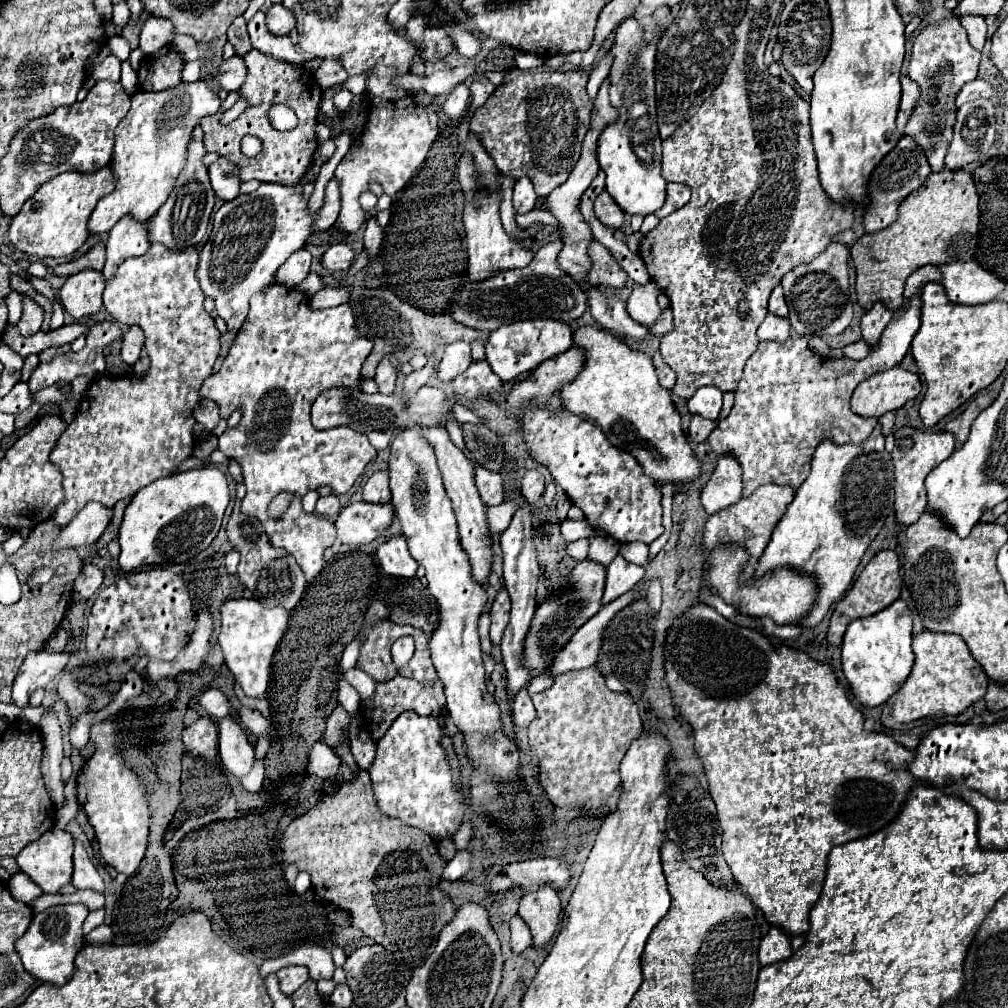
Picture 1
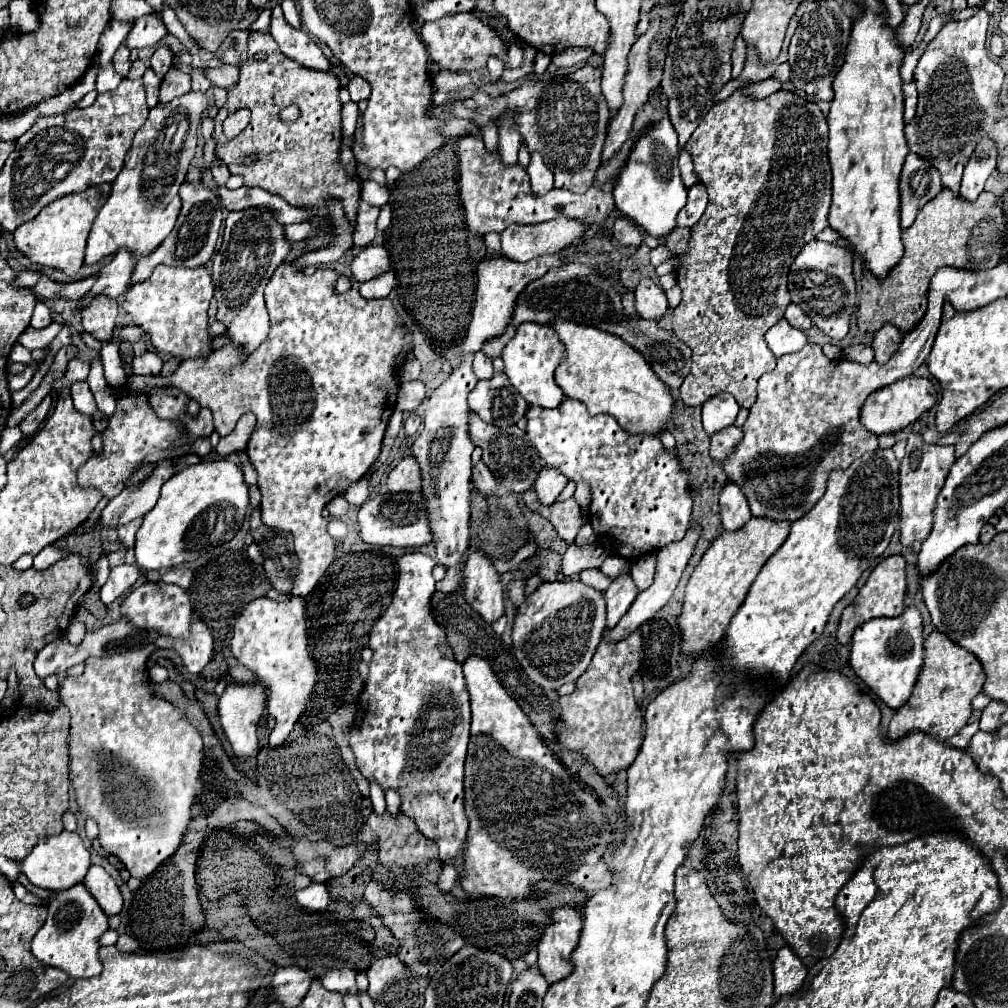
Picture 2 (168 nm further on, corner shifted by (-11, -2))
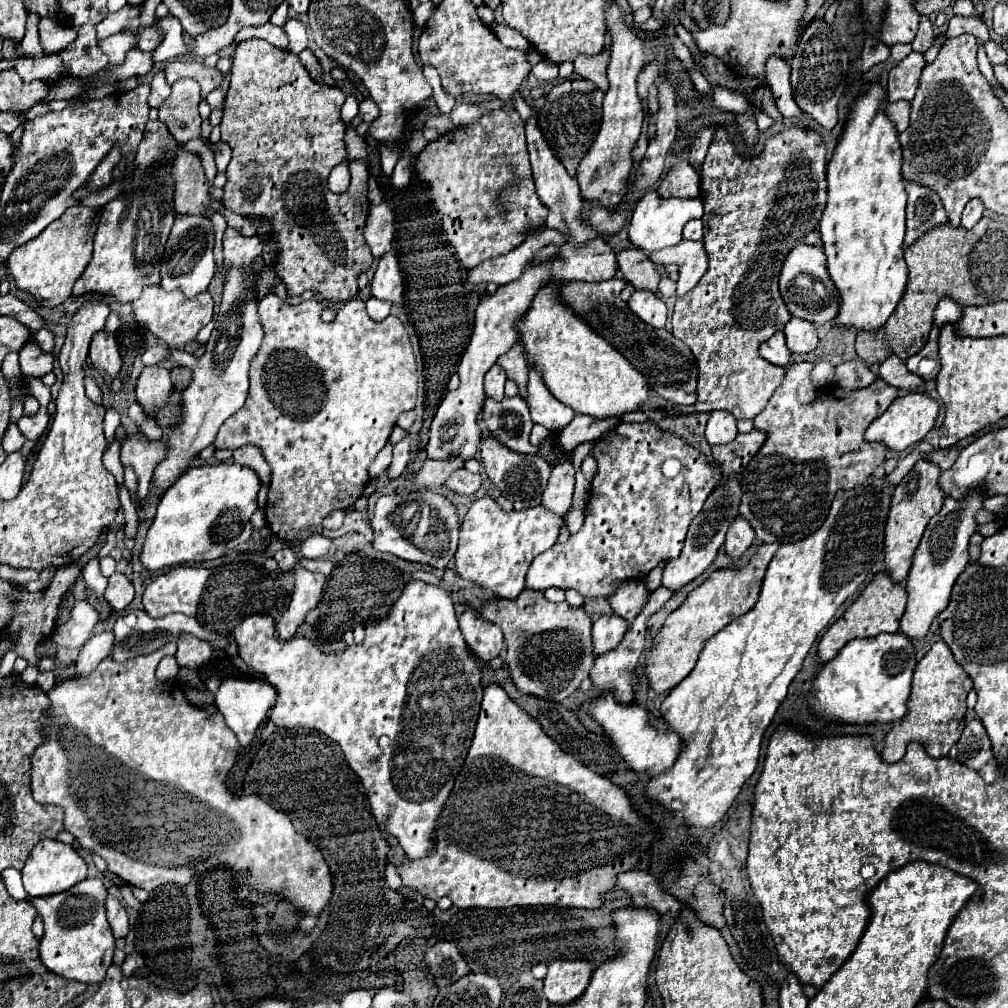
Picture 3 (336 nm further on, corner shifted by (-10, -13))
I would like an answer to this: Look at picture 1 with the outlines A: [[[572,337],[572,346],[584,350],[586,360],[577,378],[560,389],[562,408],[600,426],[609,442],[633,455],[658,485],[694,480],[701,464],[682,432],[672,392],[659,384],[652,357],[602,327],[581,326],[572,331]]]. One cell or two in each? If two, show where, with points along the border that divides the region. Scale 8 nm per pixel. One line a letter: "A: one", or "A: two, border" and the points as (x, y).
A: one

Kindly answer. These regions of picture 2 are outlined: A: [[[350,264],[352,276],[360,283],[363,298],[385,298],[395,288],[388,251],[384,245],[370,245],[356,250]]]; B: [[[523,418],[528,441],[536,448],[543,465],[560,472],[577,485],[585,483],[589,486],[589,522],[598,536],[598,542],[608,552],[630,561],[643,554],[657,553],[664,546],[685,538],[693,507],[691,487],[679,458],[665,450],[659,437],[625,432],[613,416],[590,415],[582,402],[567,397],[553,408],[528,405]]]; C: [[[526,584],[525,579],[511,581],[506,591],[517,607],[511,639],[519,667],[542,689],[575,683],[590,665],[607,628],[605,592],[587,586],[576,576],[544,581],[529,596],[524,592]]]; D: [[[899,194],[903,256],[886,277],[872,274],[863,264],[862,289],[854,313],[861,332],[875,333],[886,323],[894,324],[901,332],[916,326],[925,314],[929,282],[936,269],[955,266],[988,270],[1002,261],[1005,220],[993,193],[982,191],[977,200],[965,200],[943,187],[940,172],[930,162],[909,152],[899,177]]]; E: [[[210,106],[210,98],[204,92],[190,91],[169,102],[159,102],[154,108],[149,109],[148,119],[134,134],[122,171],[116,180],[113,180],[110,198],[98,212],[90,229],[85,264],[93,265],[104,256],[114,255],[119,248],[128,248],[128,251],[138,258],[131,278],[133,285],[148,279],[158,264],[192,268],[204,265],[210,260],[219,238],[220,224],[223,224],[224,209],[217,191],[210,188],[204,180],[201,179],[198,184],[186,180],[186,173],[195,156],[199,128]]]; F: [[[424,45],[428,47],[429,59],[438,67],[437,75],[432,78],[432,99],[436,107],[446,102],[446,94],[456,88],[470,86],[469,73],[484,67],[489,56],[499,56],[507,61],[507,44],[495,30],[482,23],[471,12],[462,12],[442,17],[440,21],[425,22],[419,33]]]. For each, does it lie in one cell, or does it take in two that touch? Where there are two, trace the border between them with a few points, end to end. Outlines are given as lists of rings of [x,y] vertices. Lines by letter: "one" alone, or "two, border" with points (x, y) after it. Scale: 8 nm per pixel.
A: two, border (389, 270), (384, 270), (360, 283)
B: one
C: one
D: two, border (942, 186), (939, 192), (918, 211), (911, 224), (902, 231)
E: two, border (185, 178), (178, 188), (181, 205), (171, 231), (155, 248), (138, 258)
F: two, border (438, 70), (453, 71), (468, 73)

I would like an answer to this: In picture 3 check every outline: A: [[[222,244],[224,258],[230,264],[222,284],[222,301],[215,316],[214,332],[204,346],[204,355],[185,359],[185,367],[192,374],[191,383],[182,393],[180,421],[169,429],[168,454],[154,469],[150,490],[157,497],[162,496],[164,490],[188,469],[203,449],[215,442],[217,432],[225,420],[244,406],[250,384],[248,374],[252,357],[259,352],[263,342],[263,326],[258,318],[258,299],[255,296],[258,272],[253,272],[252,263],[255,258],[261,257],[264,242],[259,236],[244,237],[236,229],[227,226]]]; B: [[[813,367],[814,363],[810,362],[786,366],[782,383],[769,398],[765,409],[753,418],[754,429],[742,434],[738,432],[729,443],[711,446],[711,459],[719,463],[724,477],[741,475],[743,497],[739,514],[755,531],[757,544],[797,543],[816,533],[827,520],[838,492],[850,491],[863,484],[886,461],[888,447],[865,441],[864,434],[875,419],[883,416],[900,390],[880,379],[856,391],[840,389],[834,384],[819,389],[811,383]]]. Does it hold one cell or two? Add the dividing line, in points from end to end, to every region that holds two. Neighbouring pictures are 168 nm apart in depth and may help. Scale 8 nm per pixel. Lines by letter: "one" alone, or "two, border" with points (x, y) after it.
A: one
B: two, border (754, 429), (763, 430), (766, 433), (766, 439), (741, 474)

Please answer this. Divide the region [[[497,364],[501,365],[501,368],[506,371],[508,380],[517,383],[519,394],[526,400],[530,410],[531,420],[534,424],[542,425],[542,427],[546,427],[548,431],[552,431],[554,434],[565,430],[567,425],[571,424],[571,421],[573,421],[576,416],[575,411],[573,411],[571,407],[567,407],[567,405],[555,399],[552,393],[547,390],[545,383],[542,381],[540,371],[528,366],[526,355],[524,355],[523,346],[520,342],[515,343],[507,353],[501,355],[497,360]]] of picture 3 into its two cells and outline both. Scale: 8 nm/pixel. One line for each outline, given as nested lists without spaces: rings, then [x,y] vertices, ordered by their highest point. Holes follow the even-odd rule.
[[[520,342],[515,343],[507,353],[499,357],[497,364],[506,371],[508,380],[517,383],[520,396],[526,400],[530,366],[528,366],[526,355],[524,355],[522,344]]]
[[[536,368],[529,369],[527,390],[526,403],[534,424],[546,427],[554,434],[565,430],[567,425],[571,424],[576,416],[575,411],[553,397],[543,383],[540,371]]]

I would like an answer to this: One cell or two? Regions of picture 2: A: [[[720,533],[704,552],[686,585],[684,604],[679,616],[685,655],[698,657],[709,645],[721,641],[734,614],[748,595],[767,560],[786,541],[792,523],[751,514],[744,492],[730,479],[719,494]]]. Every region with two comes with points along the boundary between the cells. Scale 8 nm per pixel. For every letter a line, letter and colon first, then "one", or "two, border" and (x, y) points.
A: two, border (752, 517), (736, 529), (722, 529)

